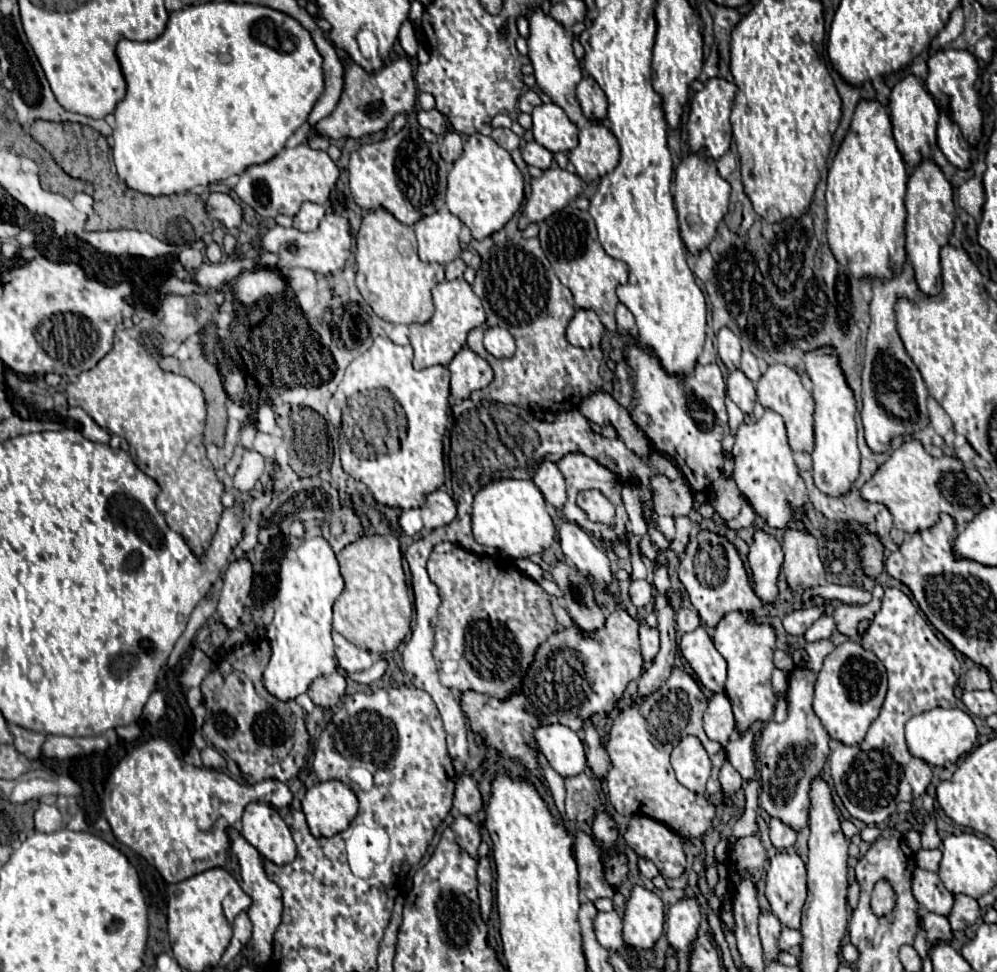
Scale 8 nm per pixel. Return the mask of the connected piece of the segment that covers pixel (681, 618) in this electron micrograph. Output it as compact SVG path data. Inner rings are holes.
M681 607L681 609L677 611L677 619L675 619L675 621L677 621L677 631L679 631L679 633L695 631L695 629L701 625L697 611L687 609L687 607Z

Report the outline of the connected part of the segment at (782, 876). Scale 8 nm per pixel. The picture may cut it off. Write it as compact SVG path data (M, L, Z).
M779 851L769 859L765 897L781 925L799 929L801 907L807 897L807 871L799 853Z

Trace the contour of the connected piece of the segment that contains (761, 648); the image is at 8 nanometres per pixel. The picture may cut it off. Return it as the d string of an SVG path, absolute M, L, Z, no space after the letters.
M733 611L727 613L719 625L717 635L713 635L713 643L717 651L725 657L729 669L727 669L727 683L725 693L733 705L735 721L741 729L747 729L753 725L753 721L769 721L775 709L775 693L771 689L771 673L775 669L773 665L773 651L775 651L775 629L769 623L757 623L751 619L751 613L747 611Z

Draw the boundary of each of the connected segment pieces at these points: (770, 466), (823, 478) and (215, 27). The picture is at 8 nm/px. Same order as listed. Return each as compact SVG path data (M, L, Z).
M765 409L765 415L759 421L741 423L735 437L737 439L731 455L735 461L733 479L739 491L753 505L755 513L767 521L769 527L785 529L789 519L793 517L793 507L803 507L807 503L807 489L797 473L781 415Z
M831 345L817 347L803 353L805 371L813 383L815 397L815 449L813 449L813 477L815 485L827 495L843 495L859 475L859 449L857 449L857 425L855 425L855 395L845 379L841 361Z
M212 1L171 11L165 33L161 37L157 37L155 41L145 41L145 43L121 39L115 47L115 53L121 63L123 77L127 81L127 93L125 93L125 99L117 103L117 109L115 109L113 161L117 167L119 179L125 181L129 189L139 191L143 195L151 195L151 197L185 193L197 185L209 185L215 181L223 181L231 175L239 175L249 165L267 163L285 147L287 139L307 121L309 111L313 109L315 101L319 99L319 95L323 91L323 69L321 69L323 59L321 59L319 51L315 49L311 35L289 15L285 15L281 11L273 11L269 7L251 5L251 3Z

